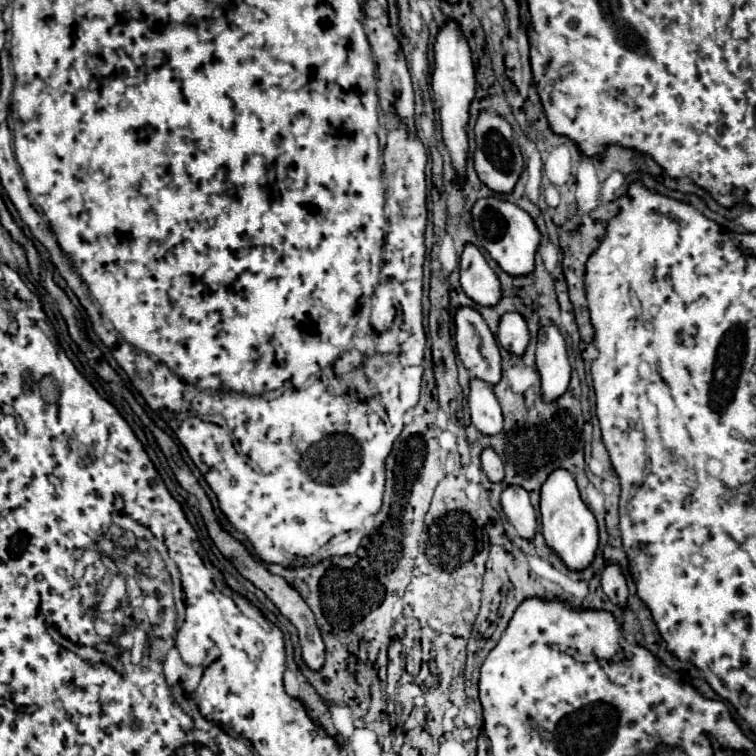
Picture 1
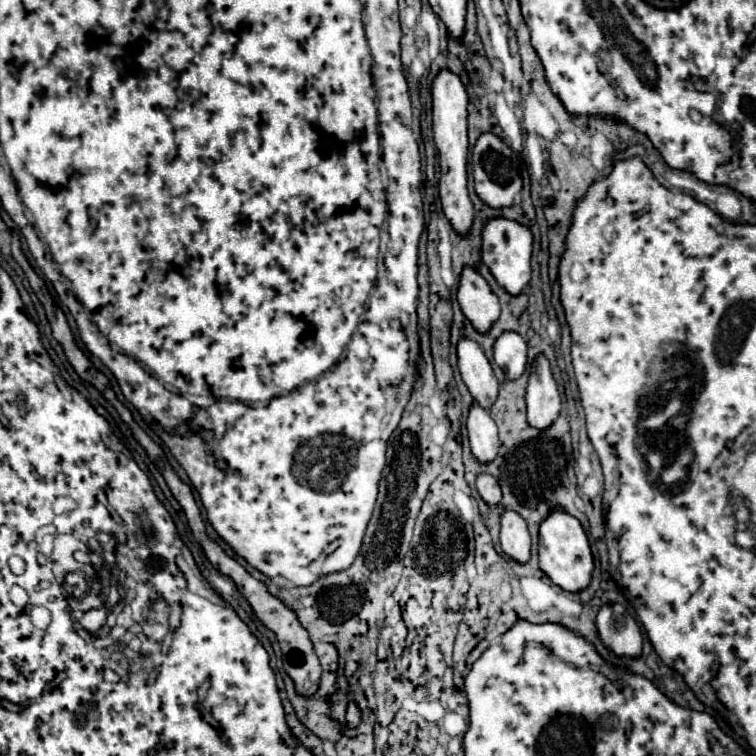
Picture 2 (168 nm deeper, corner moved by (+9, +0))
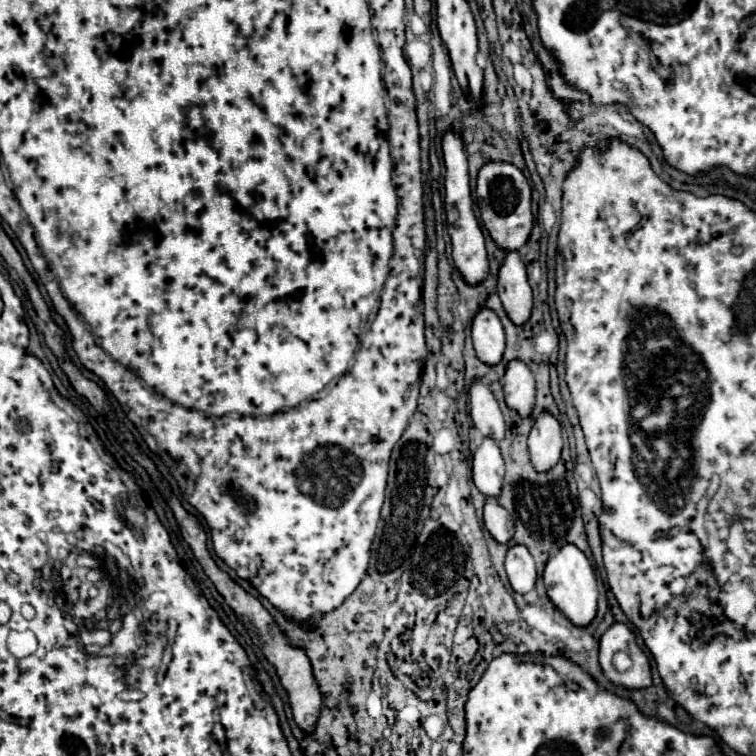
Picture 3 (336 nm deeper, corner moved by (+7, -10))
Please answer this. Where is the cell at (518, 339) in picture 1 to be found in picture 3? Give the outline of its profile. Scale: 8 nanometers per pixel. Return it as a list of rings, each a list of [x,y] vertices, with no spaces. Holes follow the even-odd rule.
[[[513,359],[507,363],[503,375],[503,391],[511,409],[515,409],[519,415],[531,413],[535,403],[535,377],[523,361]]]

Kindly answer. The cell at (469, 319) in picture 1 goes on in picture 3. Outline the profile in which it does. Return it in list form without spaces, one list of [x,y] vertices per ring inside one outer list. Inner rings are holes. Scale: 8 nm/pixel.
[[[475,379],[469,389],[469,401],[471,401],[471,419],[473,425],[485,435],[495,441],[501,441],[505,435],[505,423],[503,413],[499,409],[499,403],[487,383],[481,379]]]

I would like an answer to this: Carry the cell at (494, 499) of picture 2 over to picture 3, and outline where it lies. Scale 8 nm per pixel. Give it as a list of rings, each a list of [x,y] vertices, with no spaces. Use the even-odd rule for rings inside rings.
[[[489,497],[485,501],[485,509],[483,509],[483,517],[485,517],[485,527],[487,531],[499,541],[499,543],[507,543],[513,535],[513,517],[509,515],[509,511],[505,511],[505,507],[501,507],[493,497]]]

